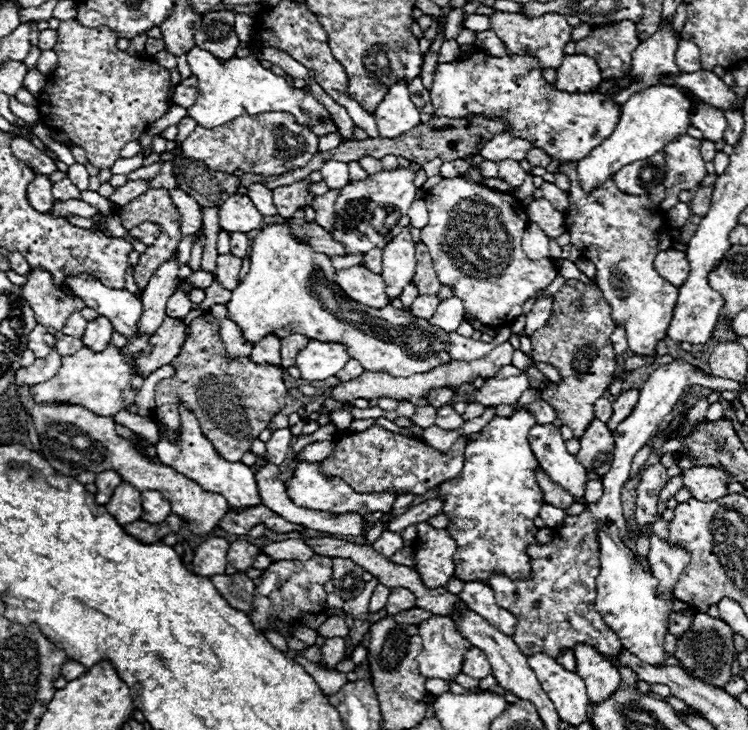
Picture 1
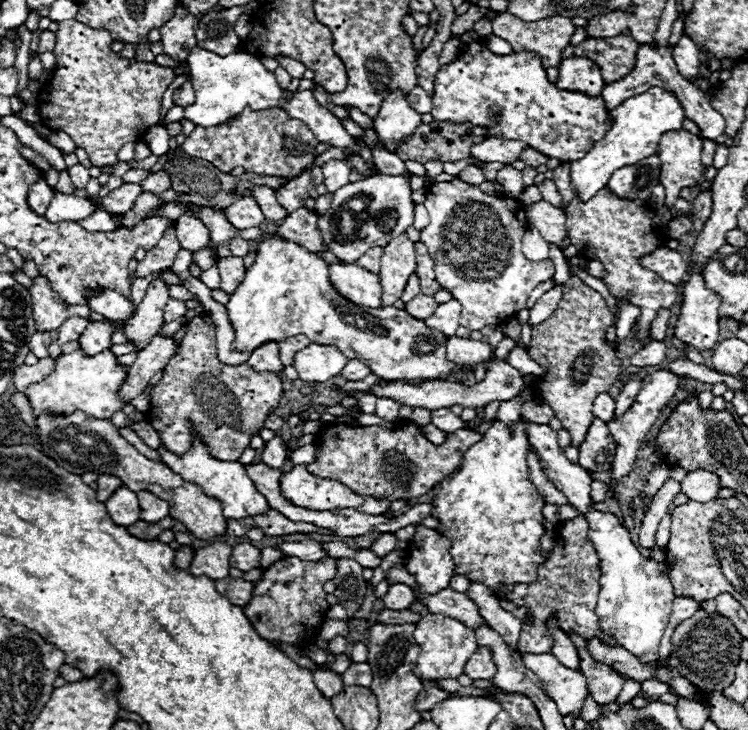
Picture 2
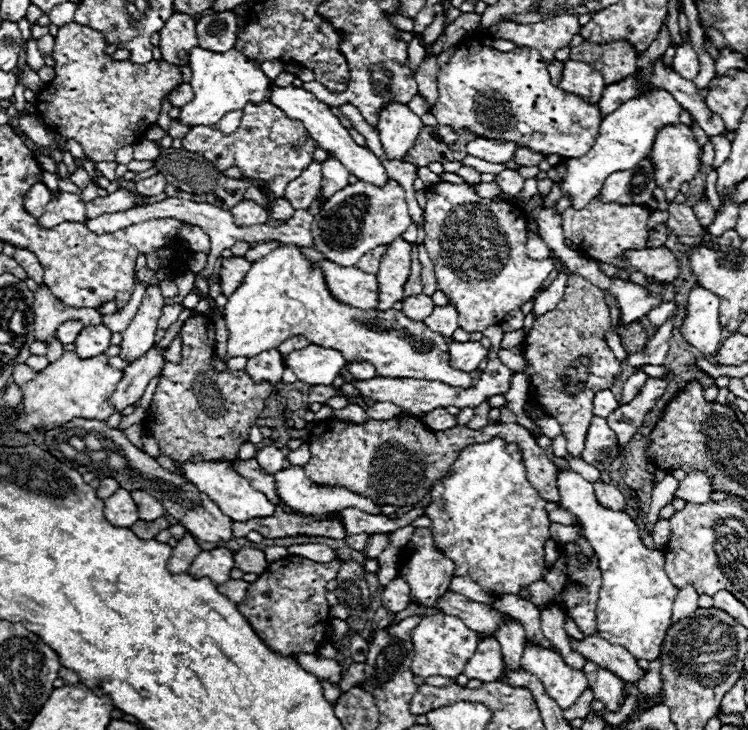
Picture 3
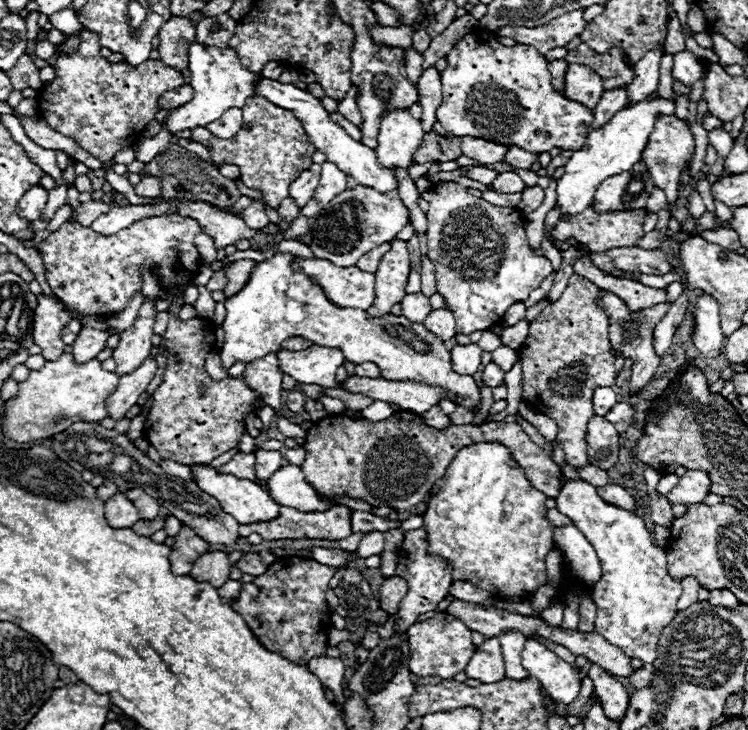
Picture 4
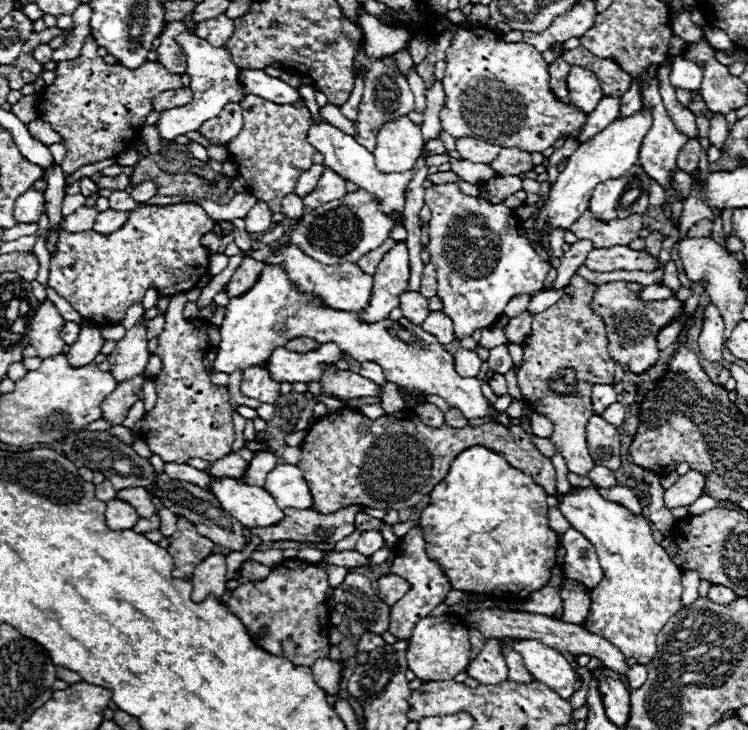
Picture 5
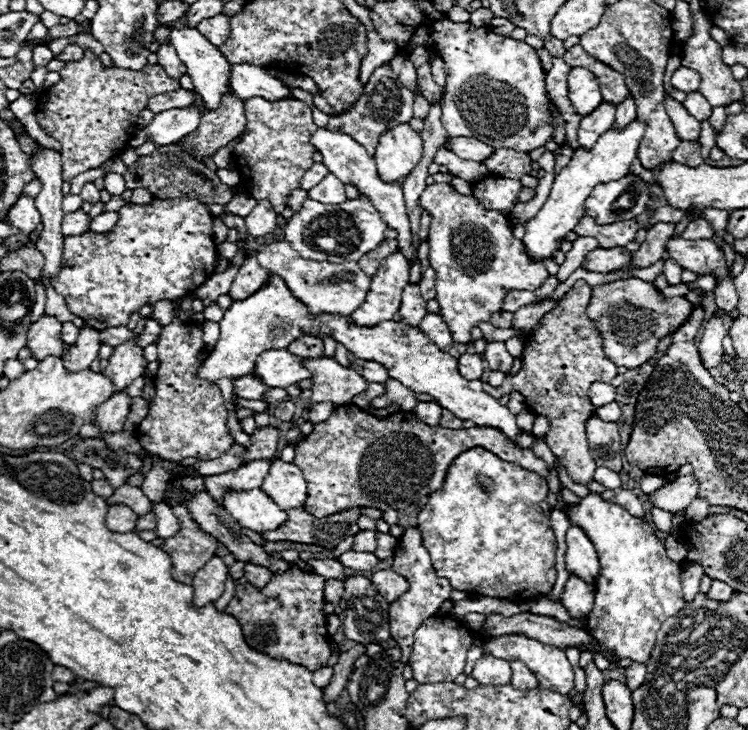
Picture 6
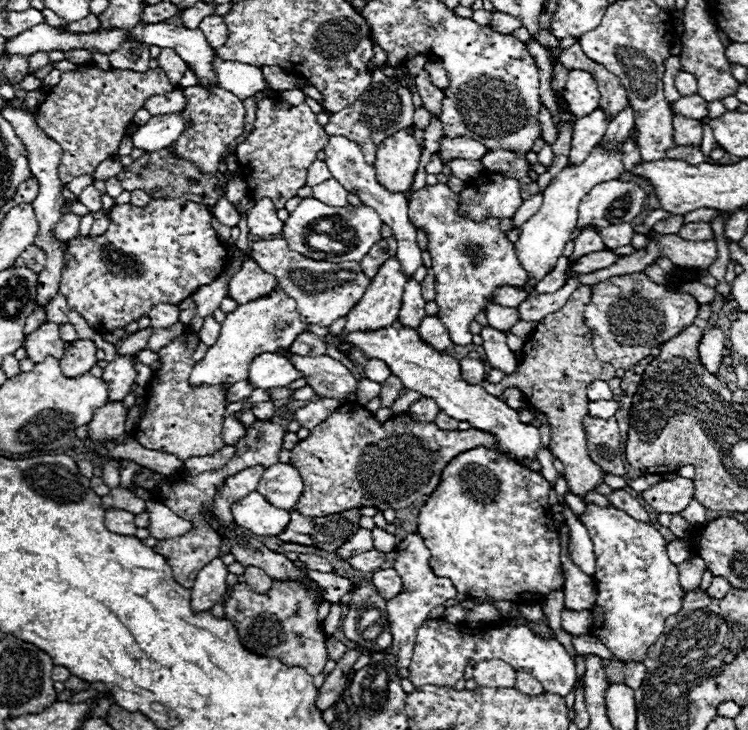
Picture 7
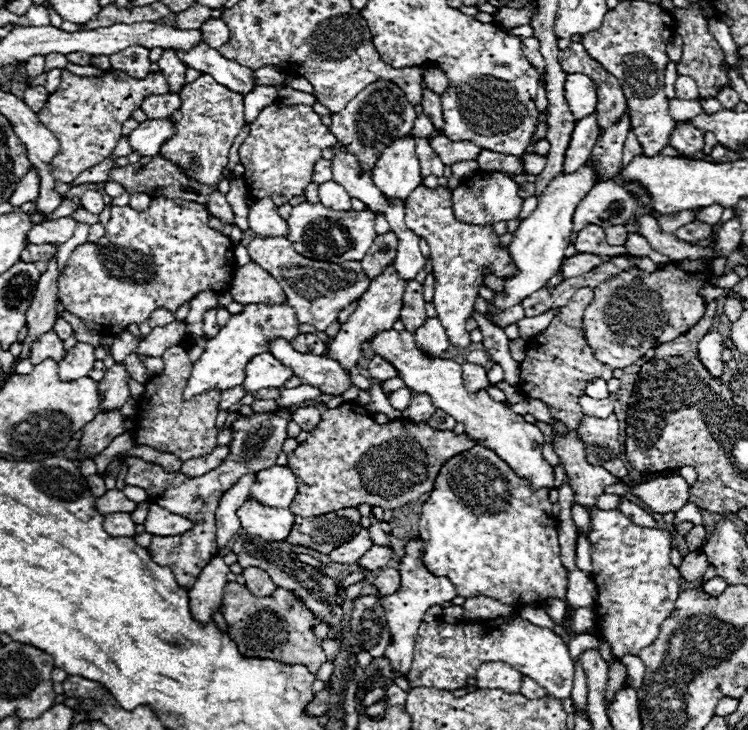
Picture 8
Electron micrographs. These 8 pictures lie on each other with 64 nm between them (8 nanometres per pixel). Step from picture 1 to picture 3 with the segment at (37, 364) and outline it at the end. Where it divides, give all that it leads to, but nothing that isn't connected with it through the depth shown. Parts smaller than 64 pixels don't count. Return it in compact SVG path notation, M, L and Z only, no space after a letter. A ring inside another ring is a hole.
M20 364L20 366L16 366L16 372L14 372L14 376L12 376L12 380L22 388L26 382L30 382L30 380L34 380L36 378L36 370L32 370L30 366L26 366L26 364Z

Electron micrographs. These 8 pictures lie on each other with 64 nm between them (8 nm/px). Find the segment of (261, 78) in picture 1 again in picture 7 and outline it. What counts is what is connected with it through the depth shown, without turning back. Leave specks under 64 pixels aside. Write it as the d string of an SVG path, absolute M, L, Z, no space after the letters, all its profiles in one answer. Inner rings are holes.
M160 22L160 24L136 26L134 36L144 44L174 48L174 52L188 64L188 68L196 74L198 82L204 84L204 88L218 86L218 76L216 76L216 70L212 68L216 52L204 40L204 34L198 28L190 30L184 26L172 26L172 24ZM174 112L174 114L152 116L148 124L138 126L130 138L134 148L156 152L176 142L186 130L188 130L188 120L184 120L182 112Z

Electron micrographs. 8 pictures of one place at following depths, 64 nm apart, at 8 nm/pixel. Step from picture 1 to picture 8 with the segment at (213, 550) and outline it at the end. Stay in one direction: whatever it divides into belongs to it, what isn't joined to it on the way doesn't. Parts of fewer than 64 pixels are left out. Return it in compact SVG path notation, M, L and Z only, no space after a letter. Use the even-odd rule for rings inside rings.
M220 556L212 558L208 566L202 568L196 584L190 590L190 612L198 622L208 622L212 612L220 610L228 572L230 568Z

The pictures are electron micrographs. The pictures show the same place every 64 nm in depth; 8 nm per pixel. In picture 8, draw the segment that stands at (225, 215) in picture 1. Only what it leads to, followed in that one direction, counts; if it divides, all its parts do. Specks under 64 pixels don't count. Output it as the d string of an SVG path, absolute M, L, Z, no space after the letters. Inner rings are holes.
M270 198L256 200L250 206L248 222L250 230L258 236L286 236L288 232L286 220L278 214L278 206Z

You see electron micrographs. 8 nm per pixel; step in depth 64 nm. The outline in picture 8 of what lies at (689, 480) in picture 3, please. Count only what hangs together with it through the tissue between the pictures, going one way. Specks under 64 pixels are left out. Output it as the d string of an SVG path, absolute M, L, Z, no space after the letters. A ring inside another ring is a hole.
M670 476L670 478L656 478L656 480L650 480L648 484L636 487L619 483L606 487L604 492L619 496L632 492L654 512L666 514L666 512L678 512L688 504L690 486L682 476Z

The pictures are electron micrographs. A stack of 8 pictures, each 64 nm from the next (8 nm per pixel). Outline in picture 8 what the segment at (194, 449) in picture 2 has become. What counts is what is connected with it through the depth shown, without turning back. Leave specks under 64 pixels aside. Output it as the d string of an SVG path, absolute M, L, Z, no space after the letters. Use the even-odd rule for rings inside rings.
M248 498L240 508L238 508L238 520L242 528L248 534L260 536L264 540L286 540L294 514L288 508L272 508L264 506L254 498Z

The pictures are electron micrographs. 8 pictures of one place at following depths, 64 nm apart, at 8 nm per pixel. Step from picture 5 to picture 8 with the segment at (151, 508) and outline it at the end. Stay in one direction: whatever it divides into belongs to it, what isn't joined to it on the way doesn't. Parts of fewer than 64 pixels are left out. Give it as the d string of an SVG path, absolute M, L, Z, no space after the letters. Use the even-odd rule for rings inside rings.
M108 490L104 496L100 496L96 500L96 508L102 514L110 514L110 512L134 512L136 510L136 502L126 498L122 490Z

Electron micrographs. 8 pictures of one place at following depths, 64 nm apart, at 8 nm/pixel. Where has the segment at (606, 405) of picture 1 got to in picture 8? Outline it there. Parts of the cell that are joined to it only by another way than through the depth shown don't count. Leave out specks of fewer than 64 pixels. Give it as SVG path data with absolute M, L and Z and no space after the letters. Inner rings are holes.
M592 380L592 382L588 382L586 396L590 396L590 398L608 398L610 392L606 388L606 382L604 380Z

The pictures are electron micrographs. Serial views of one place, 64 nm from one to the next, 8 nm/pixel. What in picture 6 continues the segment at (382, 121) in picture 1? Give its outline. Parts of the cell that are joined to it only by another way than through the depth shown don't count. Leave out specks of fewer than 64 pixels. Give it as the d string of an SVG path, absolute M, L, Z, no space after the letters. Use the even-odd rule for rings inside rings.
M398 124L380 136L376 146L376 168L382 180L406 178L422 156L422 136L410 124Z

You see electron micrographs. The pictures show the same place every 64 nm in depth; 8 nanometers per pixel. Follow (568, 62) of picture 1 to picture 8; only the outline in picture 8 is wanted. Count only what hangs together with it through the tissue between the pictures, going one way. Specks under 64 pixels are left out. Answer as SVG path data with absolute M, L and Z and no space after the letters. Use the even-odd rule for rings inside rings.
M568 74L564 84L564 96L576 120L590 116L596 110L598 104L596 84L586 74Z

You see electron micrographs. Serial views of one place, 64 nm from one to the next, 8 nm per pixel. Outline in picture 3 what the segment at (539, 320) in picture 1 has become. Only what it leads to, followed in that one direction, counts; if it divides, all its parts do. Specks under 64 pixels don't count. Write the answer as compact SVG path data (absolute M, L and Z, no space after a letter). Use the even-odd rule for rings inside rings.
M560 272L558 278L550 284L550 288L544 290L544 292L536 298L536 304L534 304L534 308L532 308L532 312L534 312L536 318L538 318L538 316L544 316L544 314L550 312L552 308L556 308L556 304L558 304L558 302L562 300L562 296L564 296L566 278L568 278L568 276L564 276L564 274Z

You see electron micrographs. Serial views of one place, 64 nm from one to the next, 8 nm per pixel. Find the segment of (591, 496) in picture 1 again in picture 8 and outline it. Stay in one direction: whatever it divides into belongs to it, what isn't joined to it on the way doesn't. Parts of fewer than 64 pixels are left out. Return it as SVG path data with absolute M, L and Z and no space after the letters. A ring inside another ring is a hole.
M620 496L618 510L620 510L620 512L624 512L624 514L634 522L634 524L648 526L648 528L654 528L654 526L656 526L656 520L654 520L646 510L642 510L638 504L630 502L630 500L628 500L628 498L624 498L624 496Z

